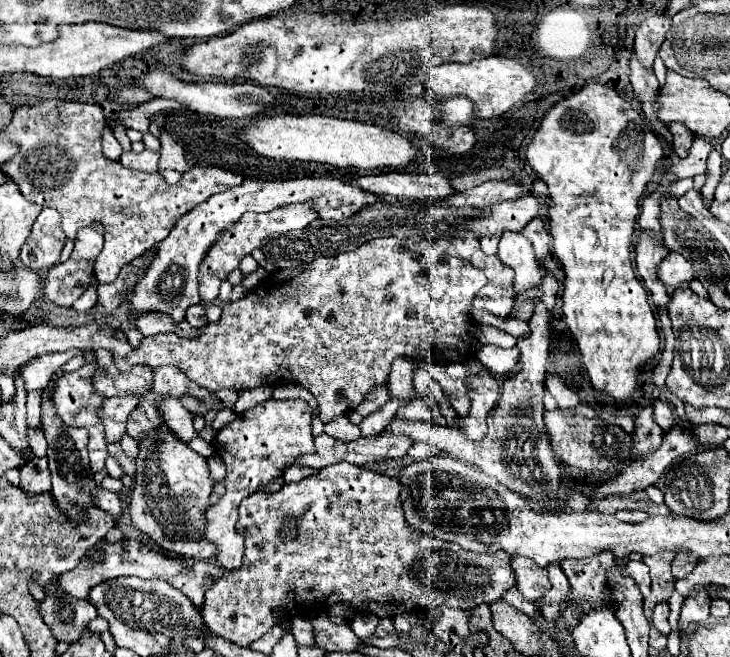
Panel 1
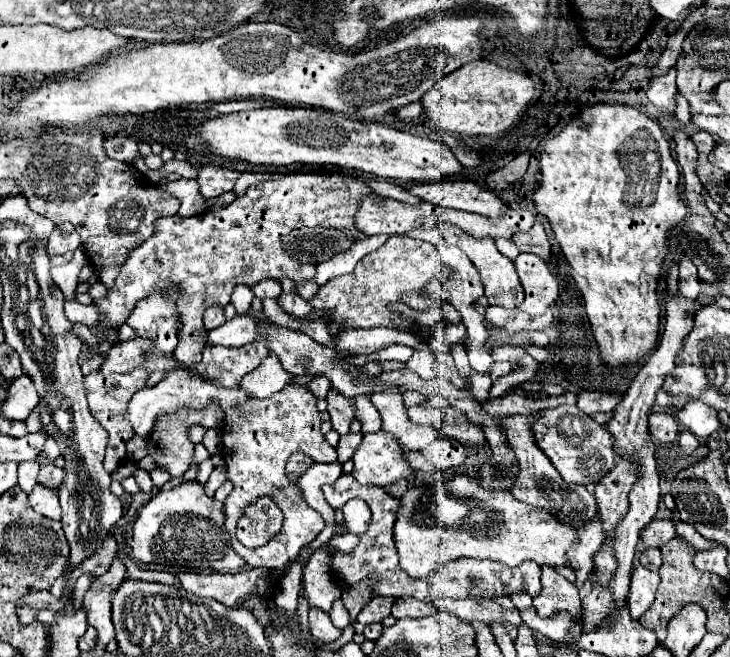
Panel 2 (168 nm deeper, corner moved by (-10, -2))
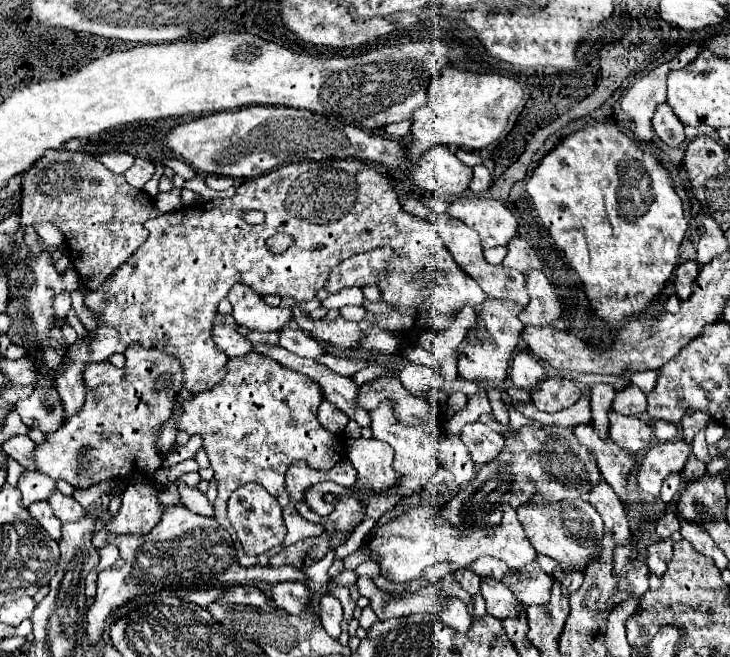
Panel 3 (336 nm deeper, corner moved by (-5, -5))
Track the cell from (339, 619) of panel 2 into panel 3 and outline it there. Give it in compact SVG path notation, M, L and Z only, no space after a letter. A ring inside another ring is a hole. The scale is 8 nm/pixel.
M324 594L320 598L320 622L324 626L324 630L332 636L338 638L340 636L340 622L342 622L342 606L340 600L334 598L332 594Z

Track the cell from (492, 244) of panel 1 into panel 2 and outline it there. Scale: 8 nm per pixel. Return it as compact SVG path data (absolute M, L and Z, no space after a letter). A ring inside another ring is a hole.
M497 239L495 243L497 243L497 249L499 249L499 253L501 253L501 255L505 255L505 257L507 257L507 259L511 259L511 261L515 261L515 259L517 259L519 249L515 247L515 243L513 243L511 239Z

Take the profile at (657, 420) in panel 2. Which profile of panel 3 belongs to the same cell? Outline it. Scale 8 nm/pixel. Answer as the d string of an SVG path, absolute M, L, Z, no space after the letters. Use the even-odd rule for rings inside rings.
M614 410L608 412L608 418L610 418L610 436L616 444L632 452L646 450L652 444L652 434L654 434L652 424L646 424L636 416L616 414Z

